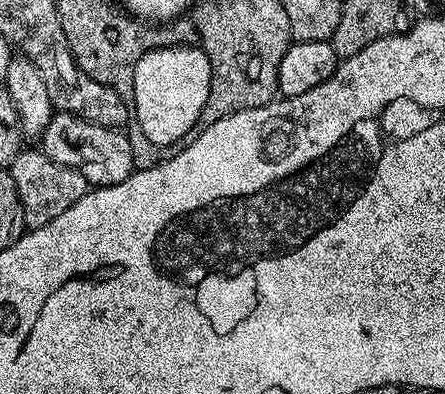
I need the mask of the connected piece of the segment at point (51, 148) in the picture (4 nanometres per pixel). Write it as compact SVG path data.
M55 112L40 138L40 148L60 167L72 167L84 175L87 186L101 187L124 183L135 172L134 151L130 147L130 137L122 129L100 127L91 121L80 119L71 113Z

